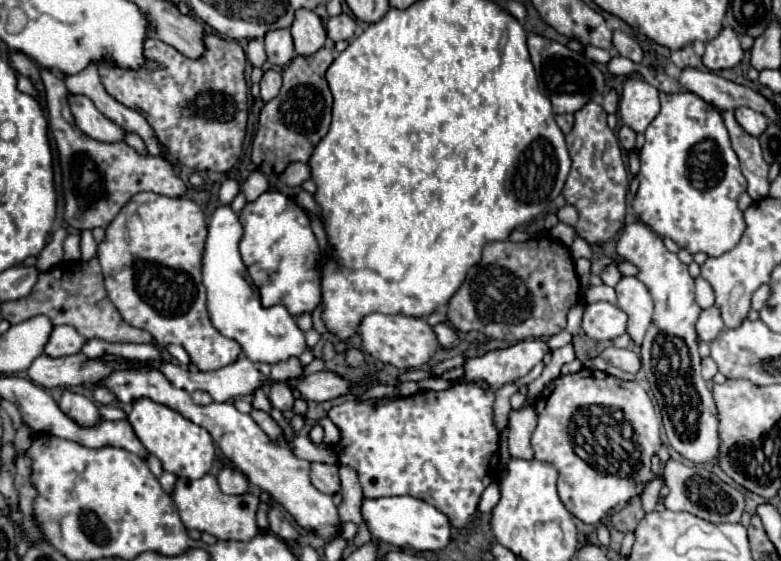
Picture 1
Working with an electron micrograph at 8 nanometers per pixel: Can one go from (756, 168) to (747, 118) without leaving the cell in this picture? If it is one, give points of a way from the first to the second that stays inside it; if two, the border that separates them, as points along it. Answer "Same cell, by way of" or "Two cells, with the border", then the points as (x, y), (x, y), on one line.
Two cells, with the border (734, 112), (734, 116), (737, 120), (737, 123), (739, 123), (739, 125), (747, 133), (749, 133), (749, 135), (753, 135), (753, 137), (759, 138)

